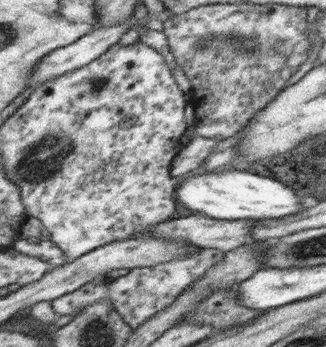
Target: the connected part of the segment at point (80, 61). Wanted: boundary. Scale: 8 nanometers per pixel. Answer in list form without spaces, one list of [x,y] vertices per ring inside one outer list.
[[[126,20],[120,25],[95,29],[76,43],[55,50],[36,68],[36,74],[31,76],[31,84],[51,81],[91,64],[120,42],[128,30],[135,29],[136,26]]]

